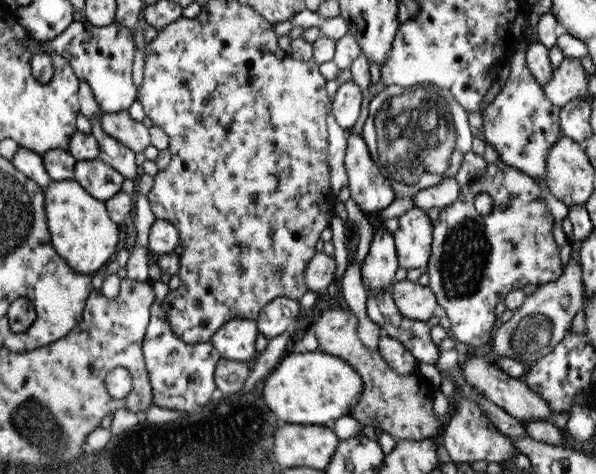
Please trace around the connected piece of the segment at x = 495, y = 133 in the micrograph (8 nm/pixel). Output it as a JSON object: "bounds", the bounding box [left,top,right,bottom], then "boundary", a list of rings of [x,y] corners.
{"bounds":[481,46,561,190],"boundary":[[[523,46],[513,52],[509,60],[510,72],[502,90],[481,114],[482,128],[484,141],[492,145],[502,163],[521,170],[530,178],[540,178],[542,188],[546,190],[544,161],[552,144],[561,136],[559,107],[544,97],[540,84],[530,75],[525,66],[525,50],[526,47]]]}

